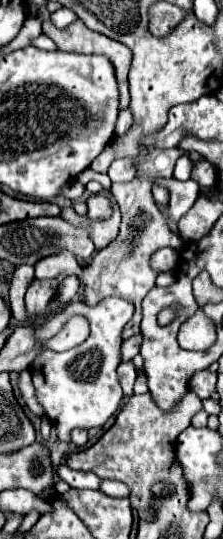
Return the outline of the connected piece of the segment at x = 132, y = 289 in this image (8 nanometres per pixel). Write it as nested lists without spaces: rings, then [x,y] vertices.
[[[162,149],[162,151],[152,151],[142,163],[140,163],[140,171],[142,175],[138,175],[132,183],[126,185],[112,185],[110,187],[110,195],[114,197],[114,201],[120,205],[122,211],[122,225],[120,225],[120,233],[118,237],[104,249],[100,249],[92,261],[86,267],[80,267],[74,275],[80,279],[82,283],[82,301],[86,305],[96,305],[106,297],[122,297],[128,299],[136,305],[134,317],[130,319],[130,323],[126,325],[126,335],[124,339],[138,335],[140,333],[140,321],[142,321],[142,299],[146,297],[146,293],[154,287],[158,271],[152,269],[150,265],[150,257],[162,249],[162,247],[172,247],[172,249],[180,249],[182,247],[182,239],[168,227],[166,217],[160,213],[154,197],[152,197],[152,183],[150,177],[158,175],[158,177],[172,177],[174,171],[174,163],[176,159],[184,155],[184,151],[178,149]]]

